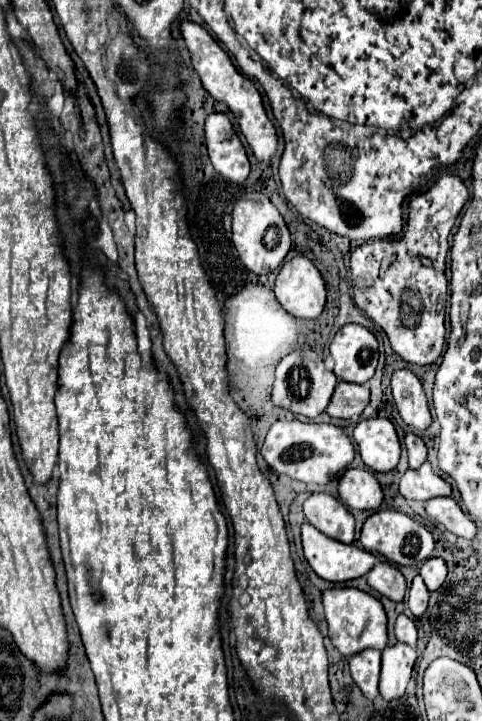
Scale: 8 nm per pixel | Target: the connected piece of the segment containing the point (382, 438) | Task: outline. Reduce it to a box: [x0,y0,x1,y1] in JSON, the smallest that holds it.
[353,417,399,473]

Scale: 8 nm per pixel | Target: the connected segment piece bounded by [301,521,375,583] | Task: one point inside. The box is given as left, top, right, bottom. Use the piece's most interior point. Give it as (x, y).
(332, 560)

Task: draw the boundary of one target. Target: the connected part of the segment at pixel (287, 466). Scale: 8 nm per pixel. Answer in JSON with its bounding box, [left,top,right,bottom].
[261,419,355,485]

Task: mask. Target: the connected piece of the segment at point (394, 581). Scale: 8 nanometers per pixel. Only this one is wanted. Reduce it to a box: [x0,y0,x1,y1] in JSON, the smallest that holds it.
[367,563,405,601]

